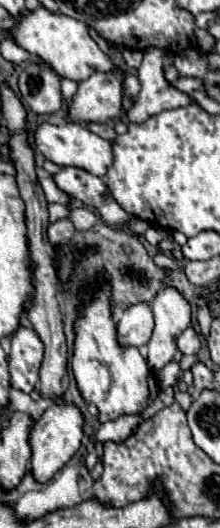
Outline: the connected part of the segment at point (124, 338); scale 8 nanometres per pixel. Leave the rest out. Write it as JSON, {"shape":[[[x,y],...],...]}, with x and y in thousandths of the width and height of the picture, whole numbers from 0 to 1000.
{"shape":[[[614,574],[568,585],[550,608],[532,612],[541,650],[559,657],[641,657],[677,646],[695,627],[695,593],[668,574]]]}

